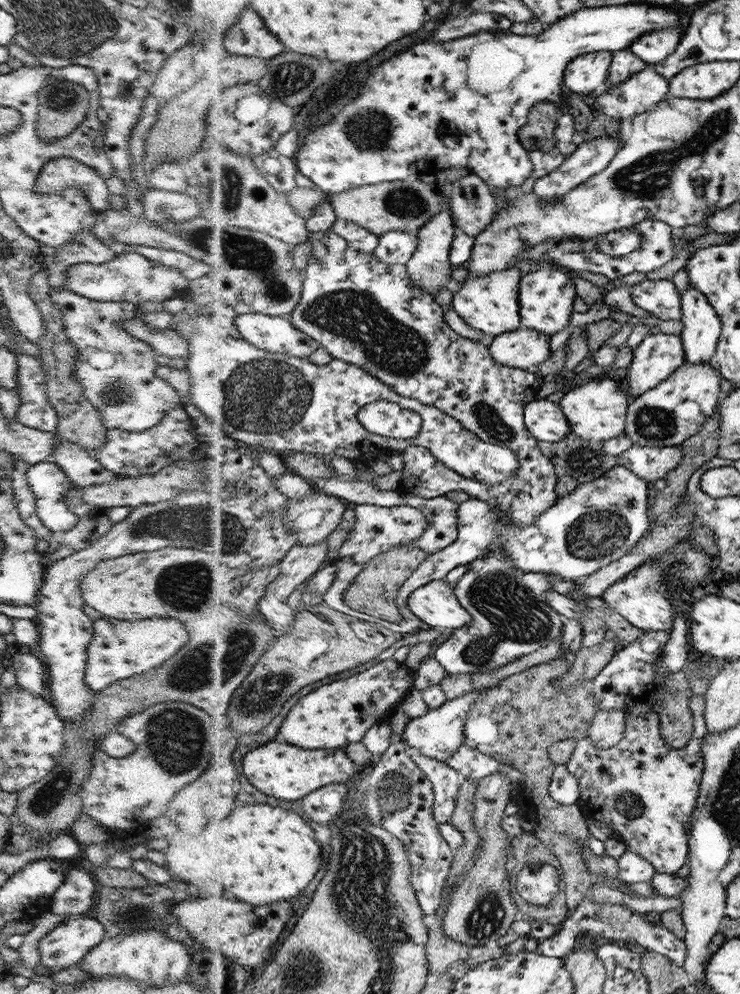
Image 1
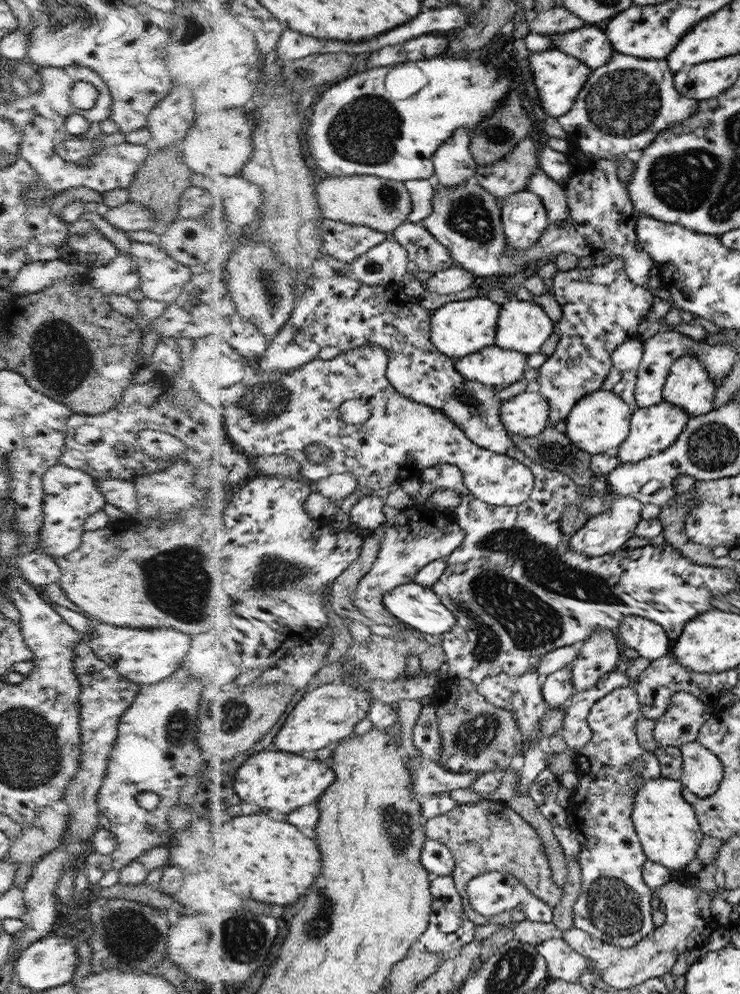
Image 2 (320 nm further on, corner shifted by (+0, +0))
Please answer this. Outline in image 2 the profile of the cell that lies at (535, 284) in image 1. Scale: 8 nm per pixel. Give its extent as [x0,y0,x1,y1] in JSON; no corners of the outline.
[494,296,555,356]

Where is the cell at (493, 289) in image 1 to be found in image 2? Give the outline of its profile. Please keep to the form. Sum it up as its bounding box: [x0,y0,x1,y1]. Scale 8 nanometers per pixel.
[432,294,501,360]

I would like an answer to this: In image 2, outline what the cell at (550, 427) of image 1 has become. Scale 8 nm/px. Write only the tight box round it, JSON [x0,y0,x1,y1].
[500,390,550,436]

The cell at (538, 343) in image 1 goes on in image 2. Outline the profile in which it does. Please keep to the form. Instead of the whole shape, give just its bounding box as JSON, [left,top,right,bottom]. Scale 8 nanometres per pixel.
[456,346,528,388]

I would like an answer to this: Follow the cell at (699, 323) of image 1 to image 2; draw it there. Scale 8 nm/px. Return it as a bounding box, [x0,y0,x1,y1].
[663,348,715,417]

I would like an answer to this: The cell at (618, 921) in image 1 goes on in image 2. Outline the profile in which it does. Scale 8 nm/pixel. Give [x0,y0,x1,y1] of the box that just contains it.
[565,688,661,948]

